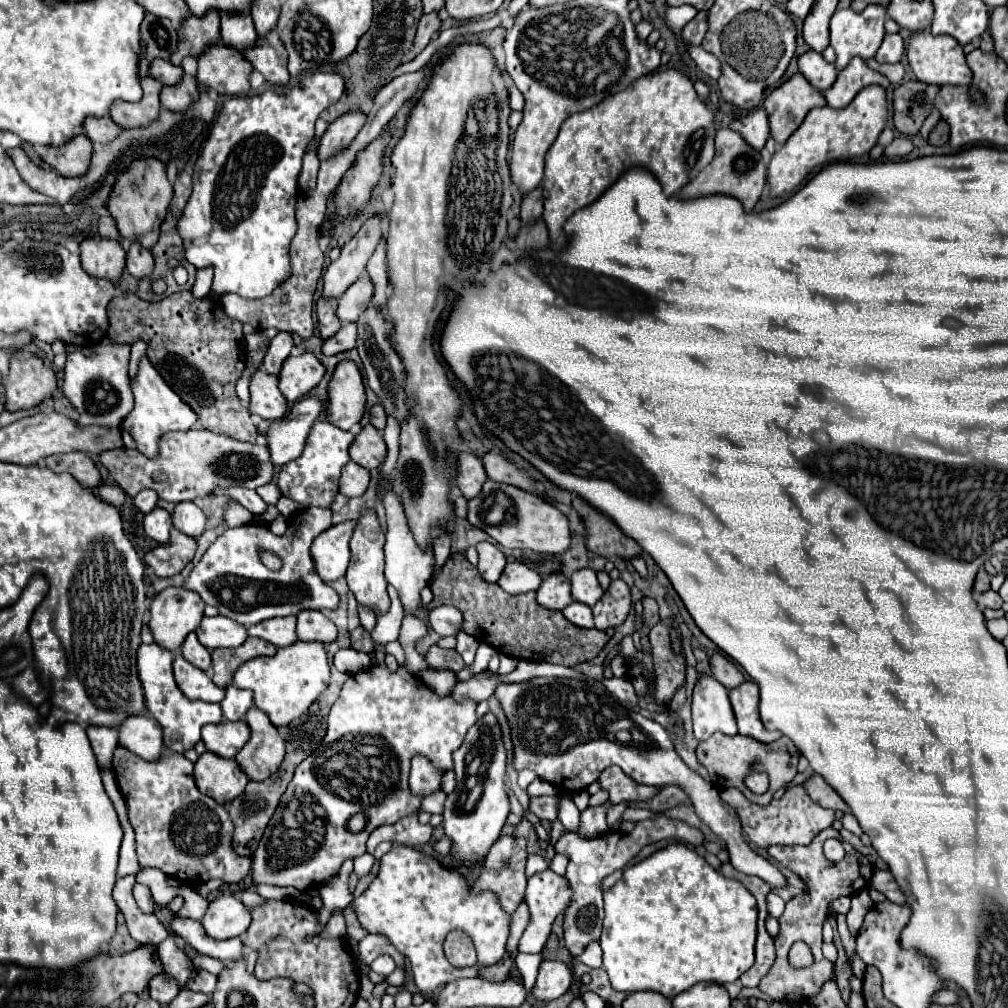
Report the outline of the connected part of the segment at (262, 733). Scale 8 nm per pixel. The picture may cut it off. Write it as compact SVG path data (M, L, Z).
M250 708L244 720L250 726L250 740L238 752L236 762L250 780L266 780L284 760L284 738L258 708Z

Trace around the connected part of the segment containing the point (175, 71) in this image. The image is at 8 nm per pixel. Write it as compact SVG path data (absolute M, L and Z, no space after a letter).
M156 58L150 62L150 76L154 76L156 80L160 80L162 84L176 84L178 78L182 78L182 68L170 64L168 60Z

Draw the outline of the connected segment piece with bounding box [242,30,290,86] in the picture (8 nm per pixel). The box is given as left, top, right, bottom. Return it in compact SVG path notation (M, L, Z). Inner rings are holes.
M276 30L268 32L266 36L258 36L256 44L252 48L244 48L242 54L258 72L262 72L268 82L278 86L288 84L290 74L286 68L286 48Z

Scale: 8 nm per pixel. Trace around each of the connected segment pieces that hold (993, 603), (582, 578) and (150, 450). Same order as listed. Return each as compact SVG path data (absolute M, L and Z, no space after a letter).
M988 590L988 592L984 592L984 594L978 596L978 604L980 604L982 608L1000 608L1000 606L1002 606L1002 598L1000 598L998 592Z
M582 568L572 572L570 576L570 584L572 584L572 598L576 602L582 602L586 606L594 606L600 598L602 598L602 588L596 580L596 572L590 568Z
M146 356L140 358L138 374L136 378L130 378L130 390L134 394L134 408L132 412L122 420L122 438L124 446L138 448L146 456L158 454L158 438L170 430L190 430L192 424L198 420L194 416L194 410L188 404L182 404L180 396L172 392L172 388L158 376L156 368L146 360Z

